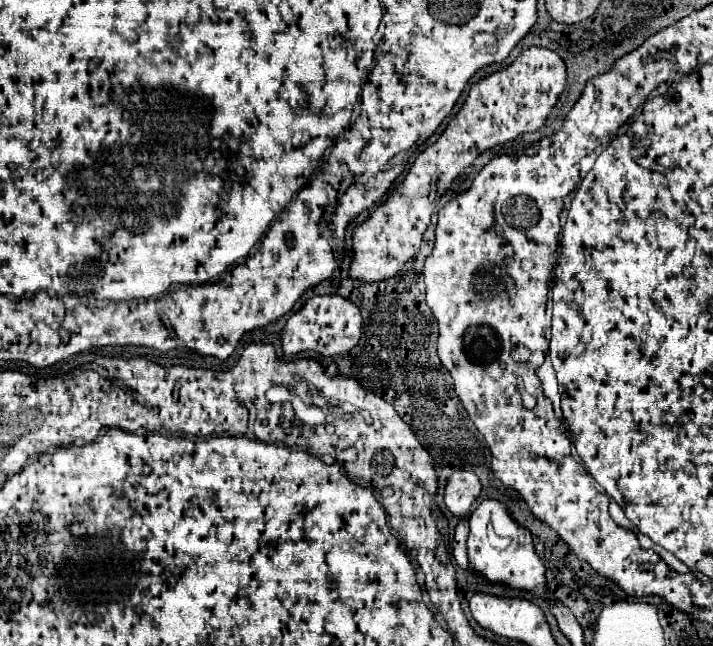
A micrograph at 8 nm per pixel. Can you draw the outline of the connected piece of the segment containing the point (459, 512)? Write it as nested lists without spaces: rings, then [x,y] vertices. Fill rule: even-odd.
[[[456,470],[446,482],[444,502],[454,516],[464,518],[468,516],[468,508],[480,496],[480,492],[482,492],[482,484],[474,472]]]

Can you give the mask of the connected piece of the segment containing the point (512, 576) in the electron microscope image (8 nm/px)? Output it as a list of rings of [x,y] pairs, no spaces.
[[[484,498],[478,508],[470,514],[470,536],[468,536],[468,558],[470,558],[470,566],[472,570],[484,574],[490,582],[504,582],[512,588],[520,588],[520,590],[528,590],[536,596],[546,598],[548,594],[548,586],[546,586],[546,566],[544,560],[538,556],[538,552],[534,550],[532,544],[532,536],[528,530],[524,530],[524,538],[522,540],[514,540],[510,546],[506,548],[494,548],[490,544],[488,538],[488,526],[492,522],[492,508],[496,508],[498,502],[496,498]]]

